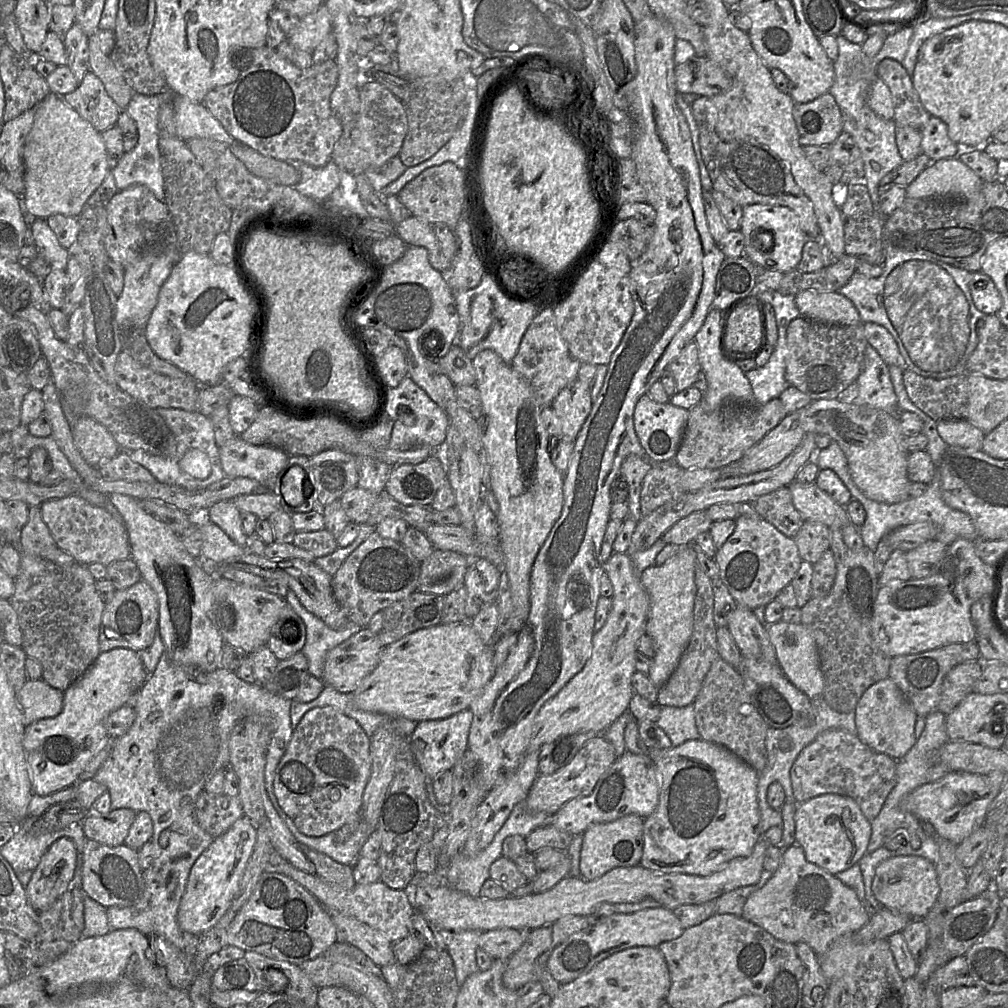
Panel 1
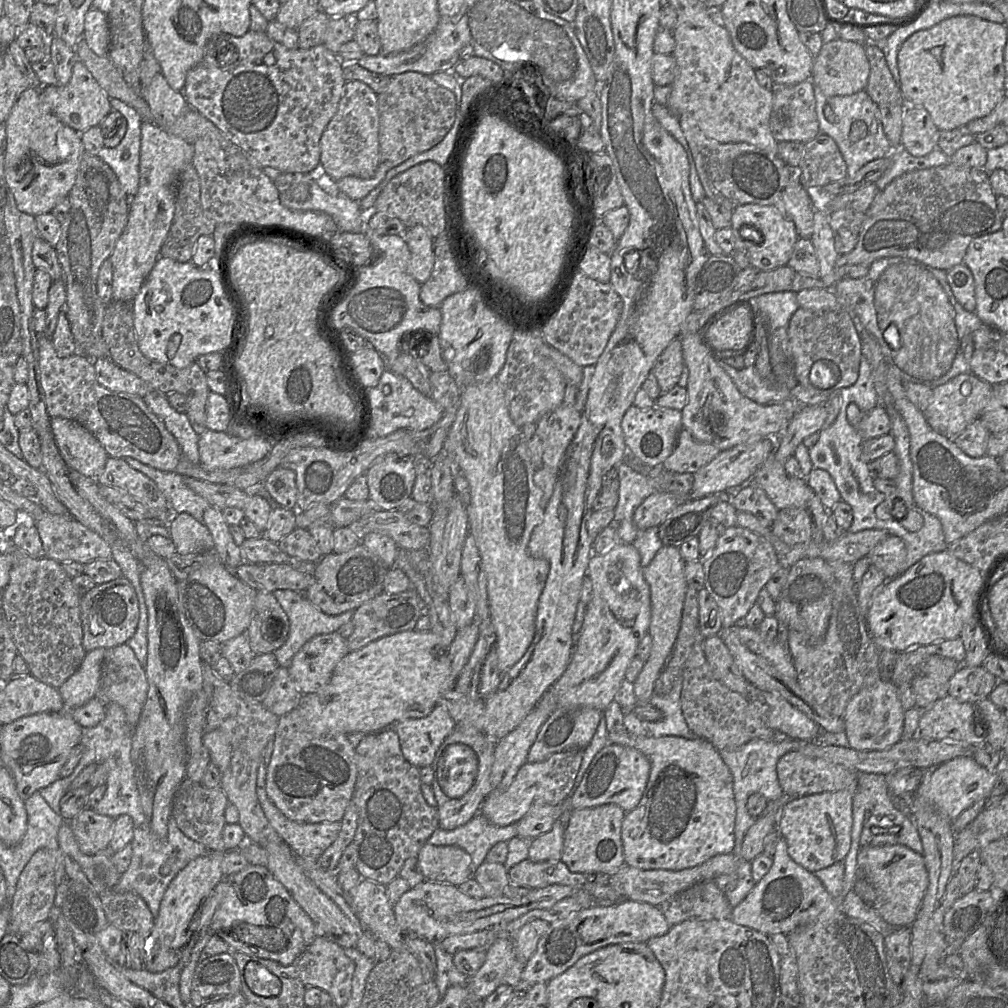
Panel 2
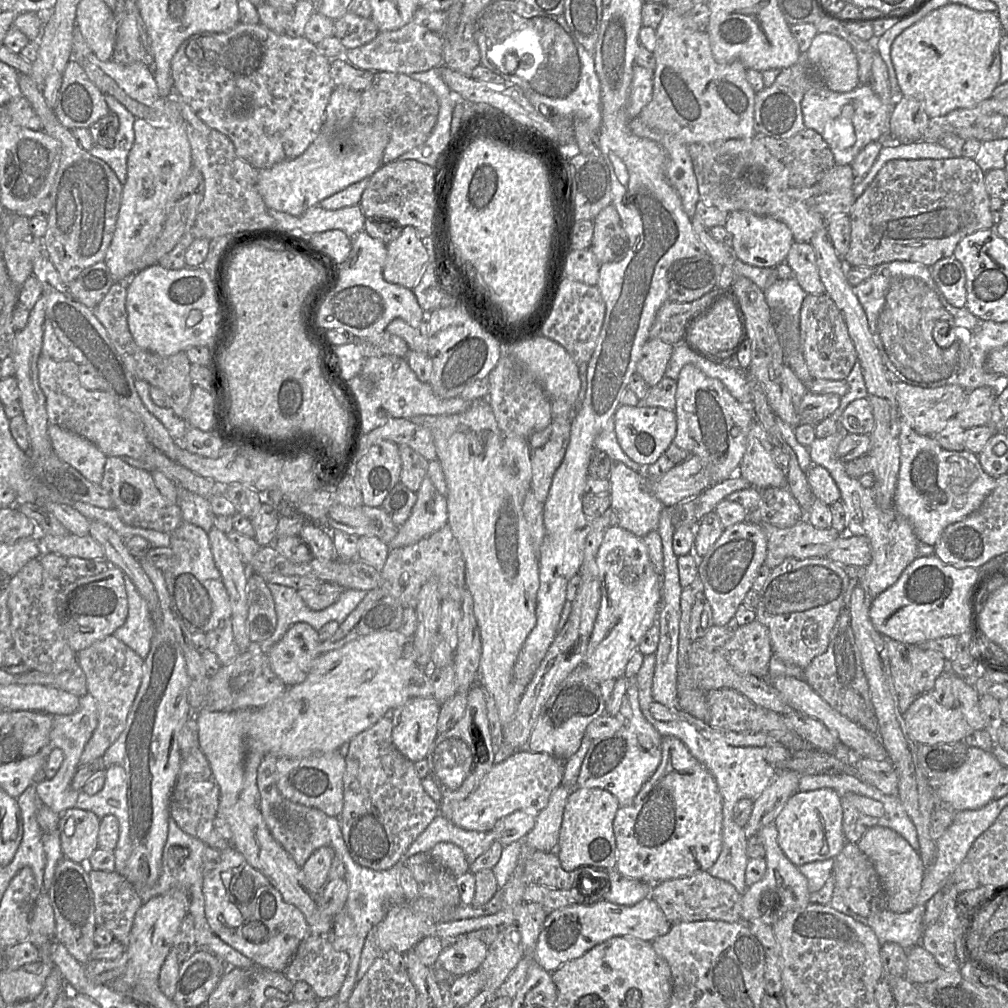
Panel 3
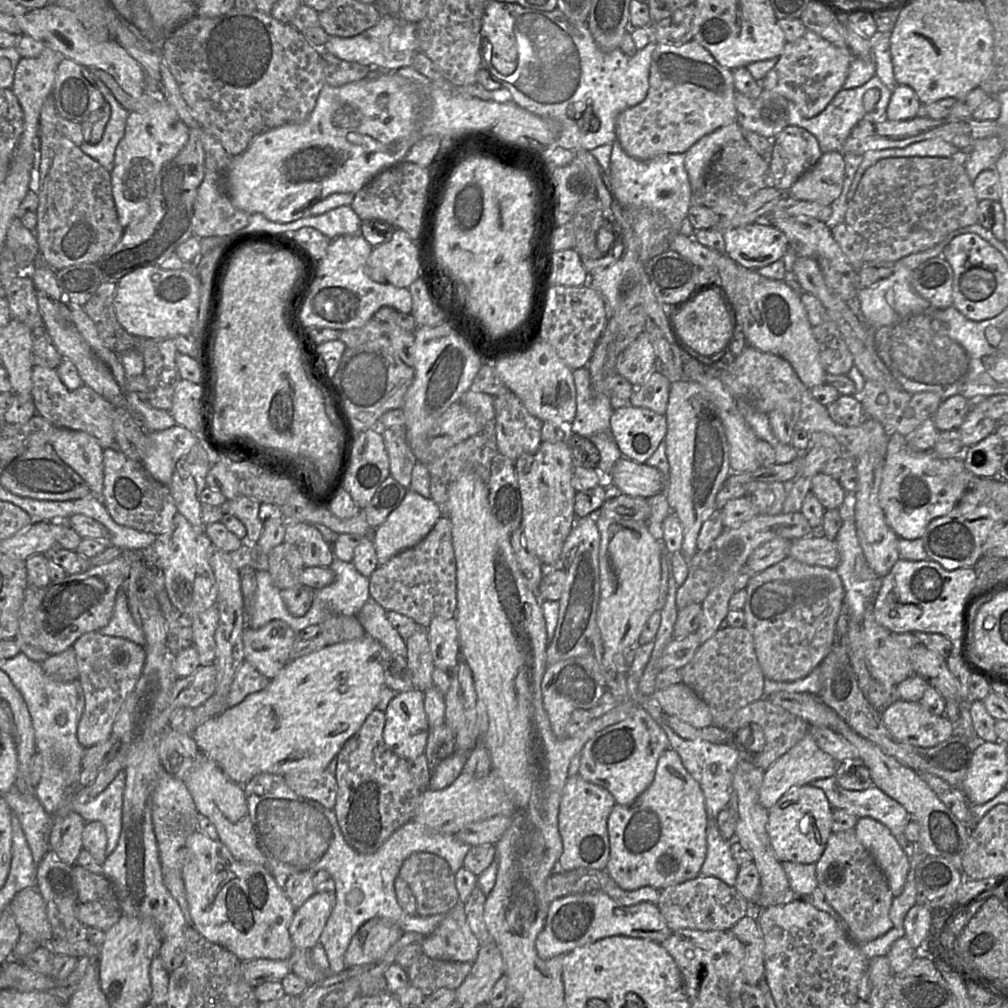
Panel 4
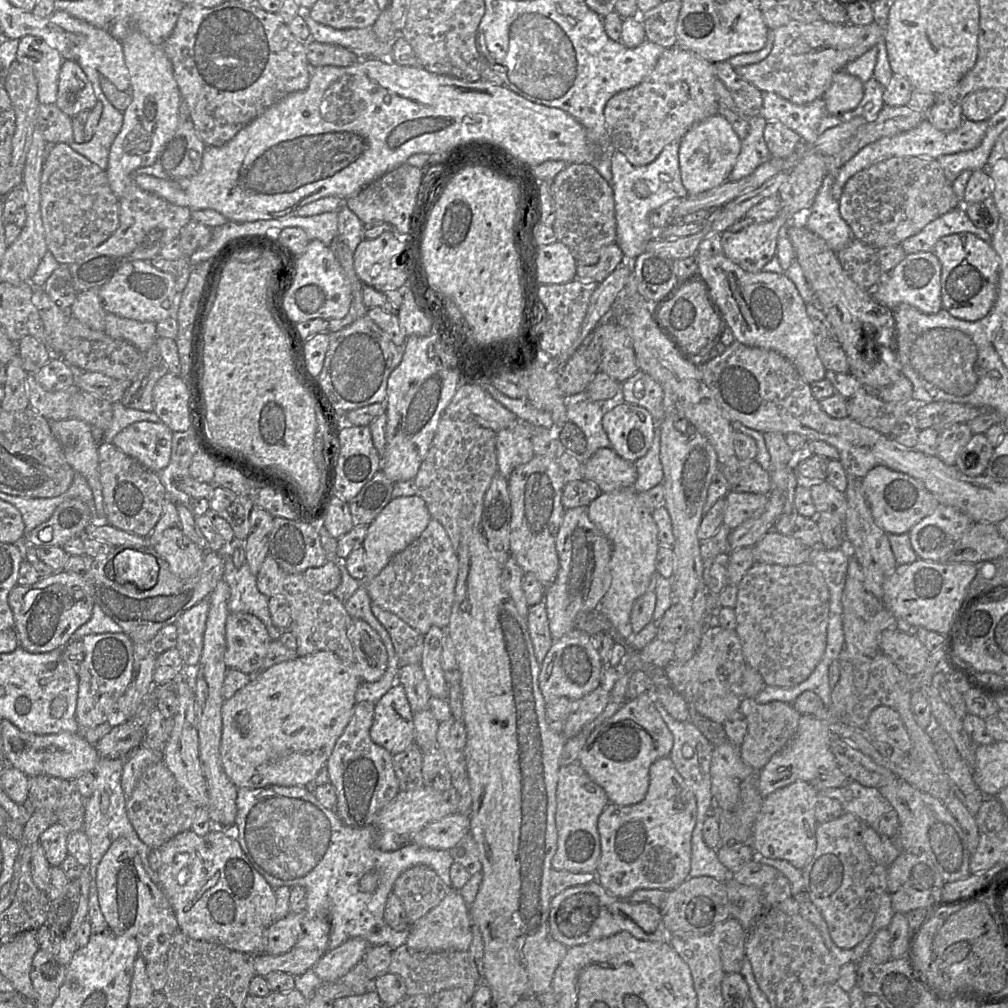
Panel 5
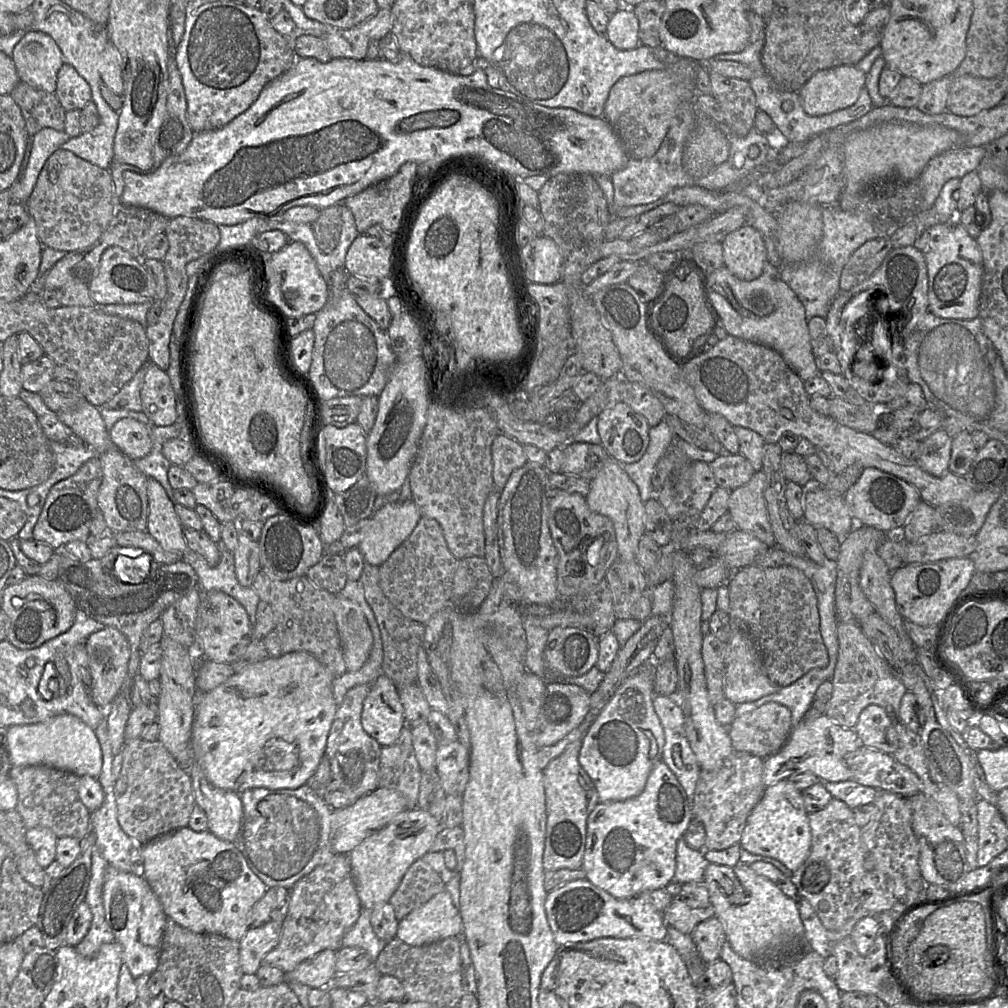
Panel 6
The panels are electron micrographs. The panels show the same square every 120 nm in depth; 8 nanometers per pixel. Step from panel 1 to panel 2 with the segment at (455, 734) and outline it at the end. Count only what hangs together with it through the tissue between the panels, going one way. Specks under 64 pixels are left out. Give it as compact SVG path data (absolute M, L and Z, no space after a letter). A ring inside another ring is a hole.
M437 704L426 717L405 719L393 728L405 759L422 768L433 764L439 747L456 726L447 709Z

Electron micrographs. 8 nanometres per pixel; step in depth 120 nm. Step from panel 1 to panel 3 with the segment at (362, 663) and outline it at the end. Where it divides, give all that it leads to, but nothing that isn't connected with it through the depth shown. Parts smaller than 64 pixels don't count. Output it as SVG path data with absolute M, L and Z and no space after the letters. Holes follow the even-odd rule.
M306 623L292 625L266 654L273 672L286 686L302 683L320 655L318 631Z

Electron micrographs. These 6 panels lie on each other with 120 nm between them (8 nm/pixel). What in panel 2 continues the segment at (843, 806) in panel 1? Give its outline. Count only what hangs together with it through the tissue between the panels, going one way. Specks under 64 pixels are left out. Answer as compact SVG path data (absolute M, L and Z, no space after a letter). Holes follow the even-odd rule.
M838 790L792 797L782 808L777 829L787 843L790 857L810 872L843 861L851 846L854 791Z

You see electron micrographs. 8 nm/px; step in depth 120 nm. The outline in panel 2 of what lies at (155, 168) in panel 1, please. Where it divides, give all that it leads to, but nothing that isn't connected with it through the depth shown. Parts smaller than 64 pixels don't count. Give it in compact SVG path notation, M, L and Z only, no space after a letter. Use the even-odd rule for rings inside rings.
M110 98L110 105L112 111L124 116L127 129L116 147L103 147L97 156L114 171L124 192L132 197L137 193L139 184L140 128L143 119L135 109L116 98Z

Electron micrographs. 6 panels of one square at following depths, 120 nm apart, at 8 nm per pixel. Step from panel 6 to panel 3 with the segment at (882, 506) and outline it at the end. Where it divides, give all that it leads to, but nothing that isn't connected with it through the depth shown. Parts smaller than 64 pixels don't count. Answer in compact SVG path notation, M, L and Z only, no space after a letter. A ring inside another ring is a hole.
M901 418L899 428L900 467L893 508L899 516L911 524L913 532L920 542L934 546L947 526L963 520L981 506L994 489L995 478L983 471L977 454L968 451L945 450L931 437L932 435L917 434Z

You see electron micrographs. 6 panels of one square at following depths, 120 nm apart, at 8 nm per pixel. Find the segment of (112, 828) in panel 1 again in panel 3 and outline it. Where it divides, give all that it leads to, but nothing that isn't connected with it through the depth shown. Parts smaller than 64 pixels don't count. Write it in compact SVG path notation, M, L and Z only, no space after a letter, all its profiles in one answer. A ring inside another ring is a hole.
M76 808L68 809L59 816L58 835L64 858L86 864L98 848L100 818Z

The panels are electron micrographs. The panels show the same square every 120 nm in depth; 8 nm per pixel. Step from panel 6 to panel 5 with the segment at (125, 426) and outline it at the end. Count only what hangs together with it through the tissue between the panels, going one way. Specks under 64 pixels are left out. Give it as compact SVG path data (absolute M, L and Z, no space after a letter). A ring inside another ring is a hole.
M134 422L121 430L112 439L112 444L128 456L136 459L141 465L152 472L159 472L170 462L173 431L162 422Z

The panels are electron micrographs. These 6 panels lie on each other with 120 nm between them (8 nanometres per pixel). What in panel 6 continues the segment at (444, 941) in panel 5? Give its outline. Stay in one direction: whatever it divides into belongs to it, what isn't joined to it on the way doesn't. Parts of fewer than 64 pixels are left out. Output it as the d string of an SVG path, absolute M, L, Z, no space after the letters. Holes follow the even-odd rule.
M447 890L399 920L396 938L411 946L430 944L447 937L458 937L463 921Z

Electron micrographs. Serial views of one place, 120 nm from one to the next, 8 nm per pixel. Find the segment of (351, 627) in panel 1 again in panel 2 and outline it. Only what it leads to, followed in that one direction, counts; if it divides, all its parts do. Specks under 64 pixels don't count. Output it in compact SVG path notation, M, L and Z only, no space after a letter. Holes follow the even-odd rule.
M275 590L273 595L288 616L290 629L287 641L274 651L280 666L288 667L294 655L311 638L331 634L351 621L355 610L329 615L316 608L303 593L292 590Z

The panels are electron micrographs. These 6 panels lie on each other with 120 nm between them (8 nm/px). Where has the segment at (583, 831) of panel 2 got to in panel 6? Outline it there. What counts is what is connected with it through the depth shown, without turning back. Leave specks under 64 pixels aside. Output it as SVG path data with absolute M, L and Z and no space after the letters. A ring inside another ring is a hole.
M576 740L570 743L560 756L550 761L542 769L547 813L543 853L543 867L545 871L582 868L586 845L587 818L600 803L600 800L594 783L579 764L578 756L581 746L582 740Z

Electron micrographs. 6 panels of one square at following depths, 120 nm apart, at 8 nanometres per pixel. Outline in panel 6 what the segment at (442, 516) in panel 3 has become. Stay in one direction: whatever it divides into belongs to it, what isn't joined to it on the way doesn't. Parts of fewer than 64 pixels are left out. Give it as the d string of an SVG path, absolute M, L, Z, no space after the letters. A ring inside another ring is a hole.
M412 499L391 502L375 511L358 546L364 562L380 567L410 536L421 518Z

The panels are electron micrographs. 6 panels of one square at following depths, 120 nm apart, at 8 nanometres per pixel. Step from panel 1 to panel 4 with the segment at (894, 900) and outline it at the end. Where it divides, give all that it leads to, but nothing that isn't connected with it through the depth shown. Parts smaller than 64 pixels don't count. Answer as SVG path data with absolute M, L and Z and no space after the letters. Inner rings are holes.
M861 817L855 826L858 840L871 853L887 880L892 895L902 893L910 870L910 858L891 831L880 821Z

